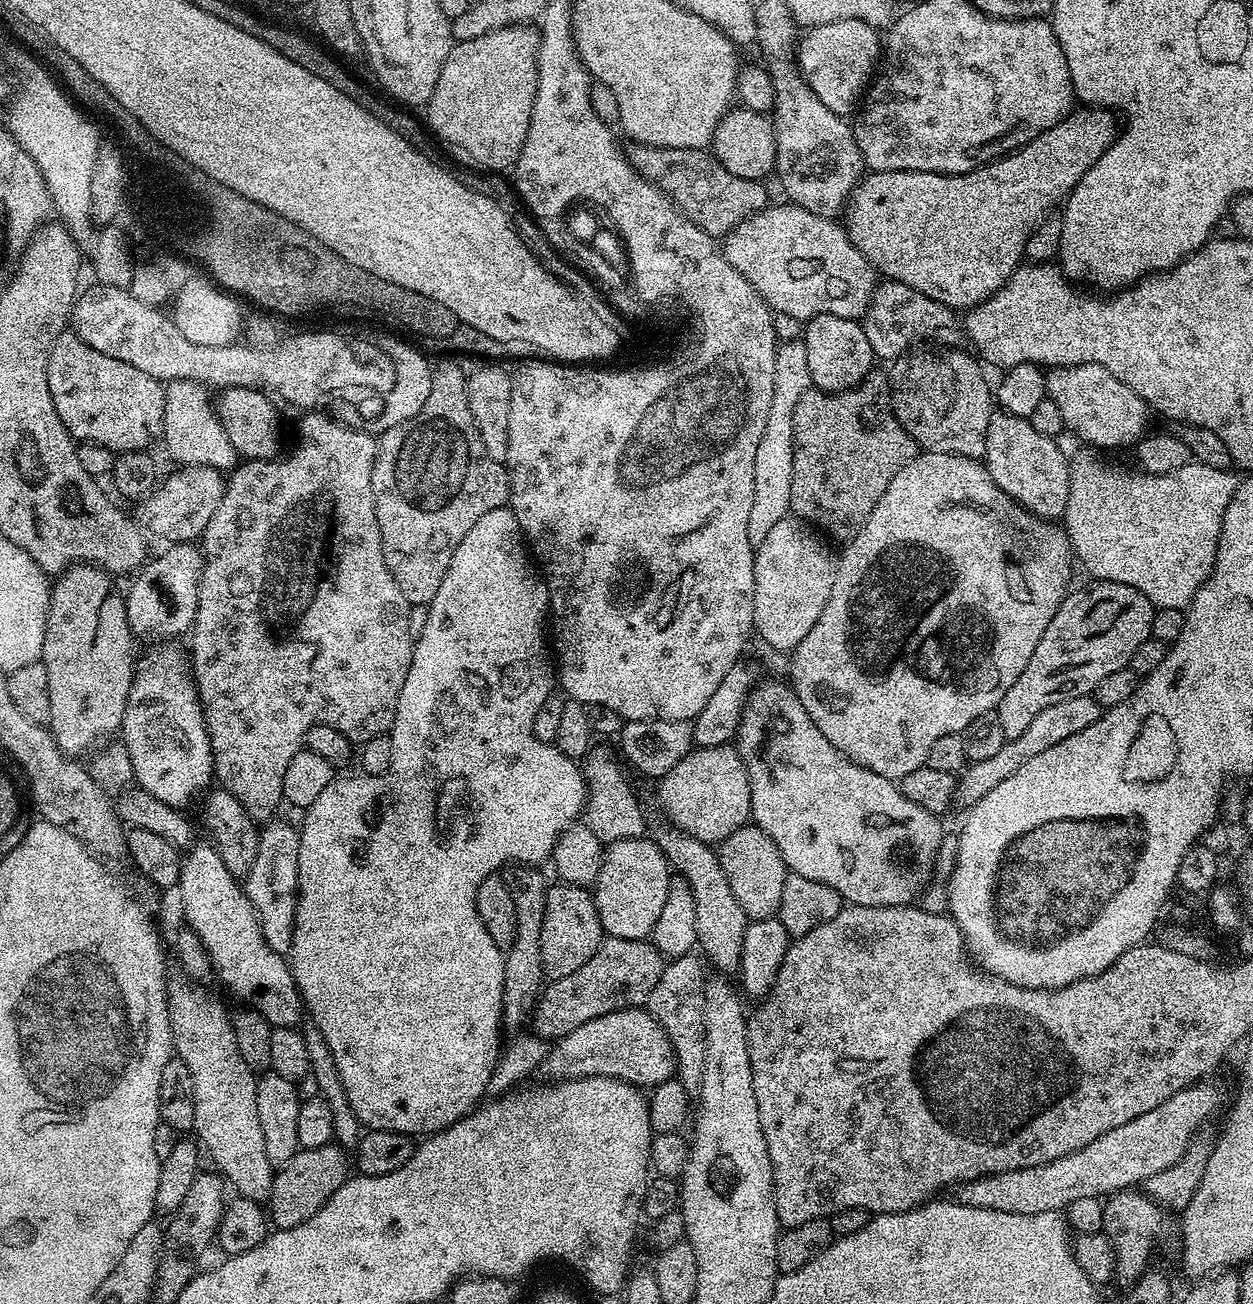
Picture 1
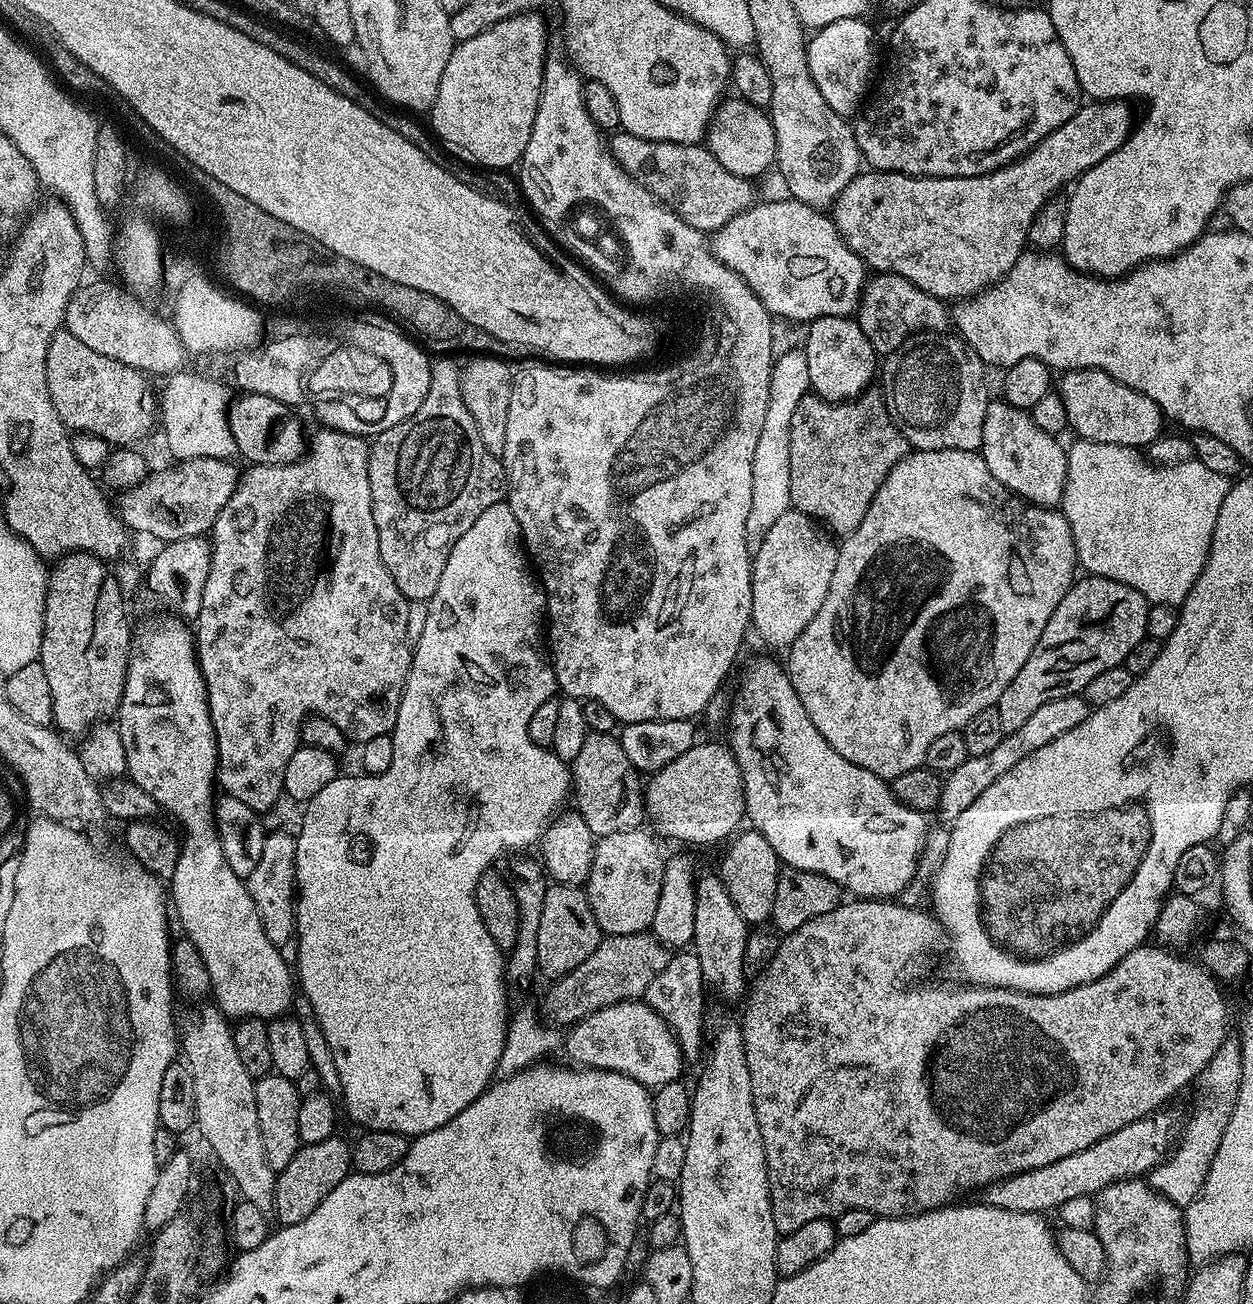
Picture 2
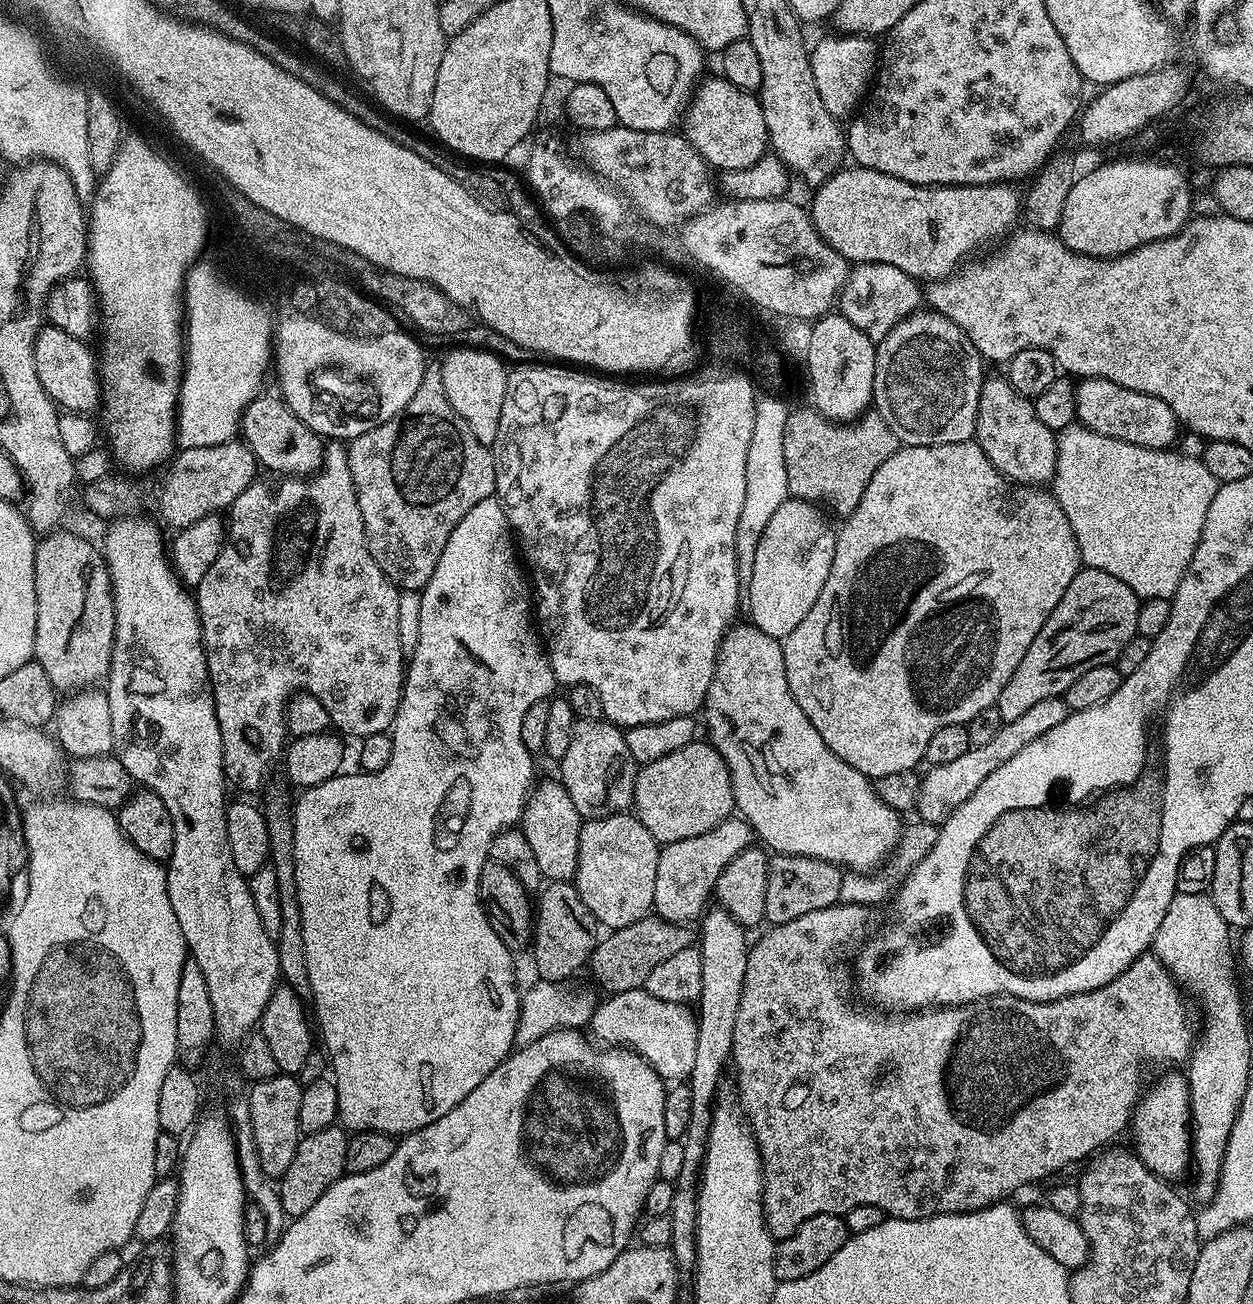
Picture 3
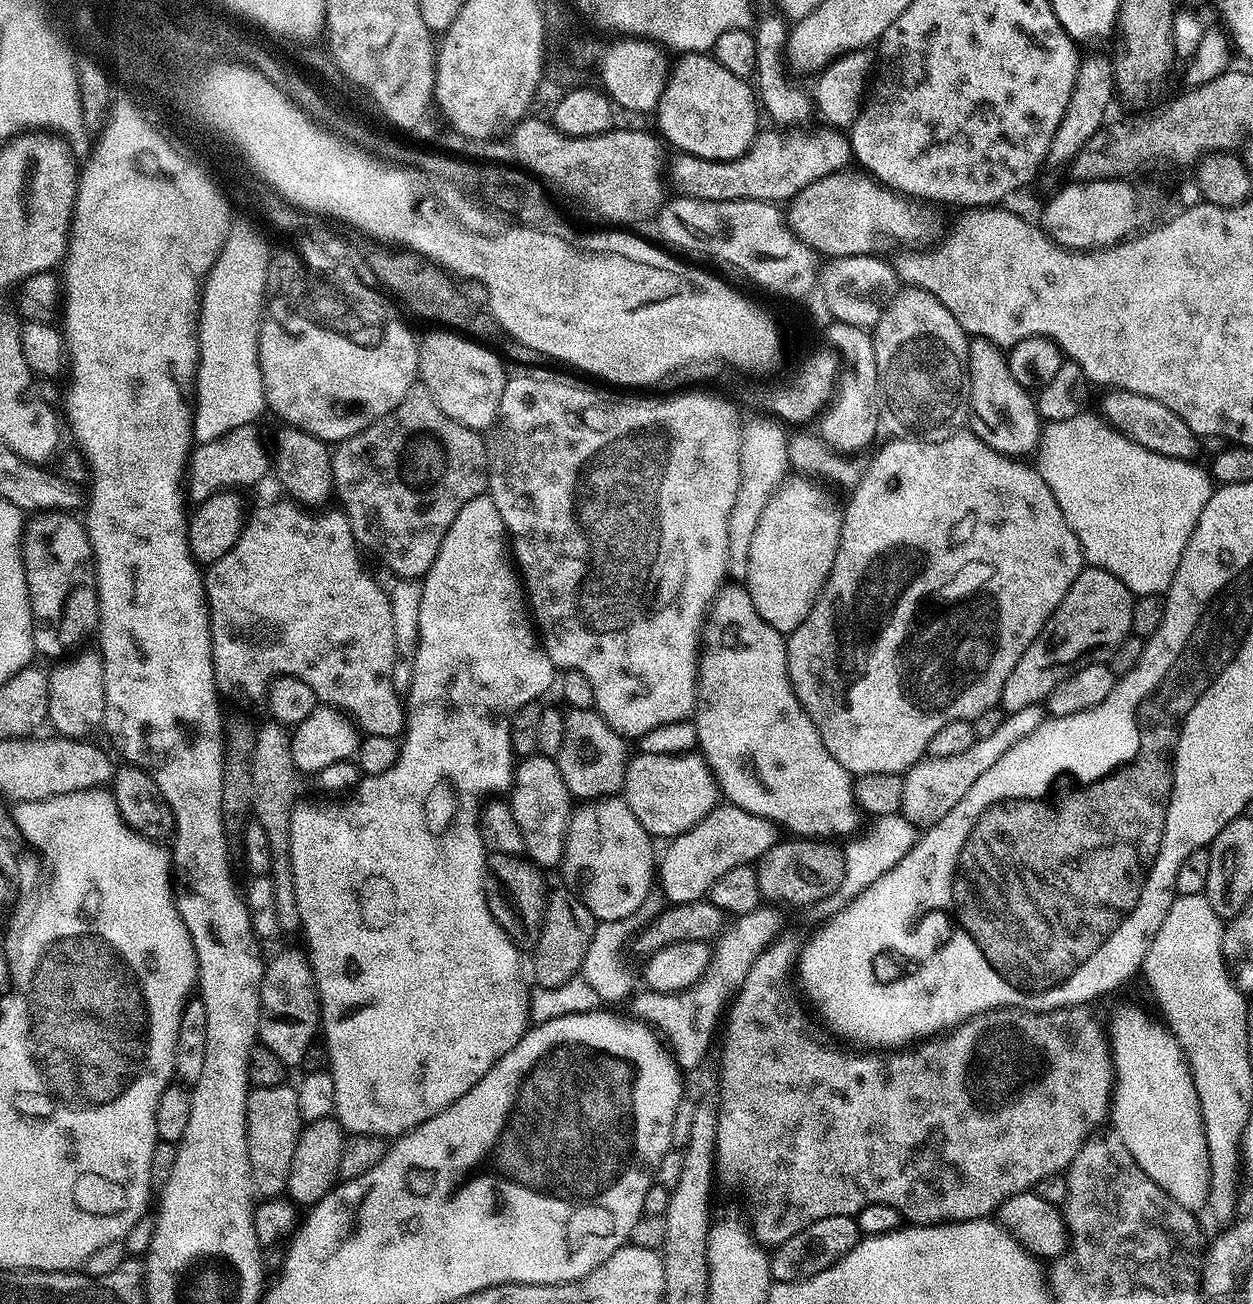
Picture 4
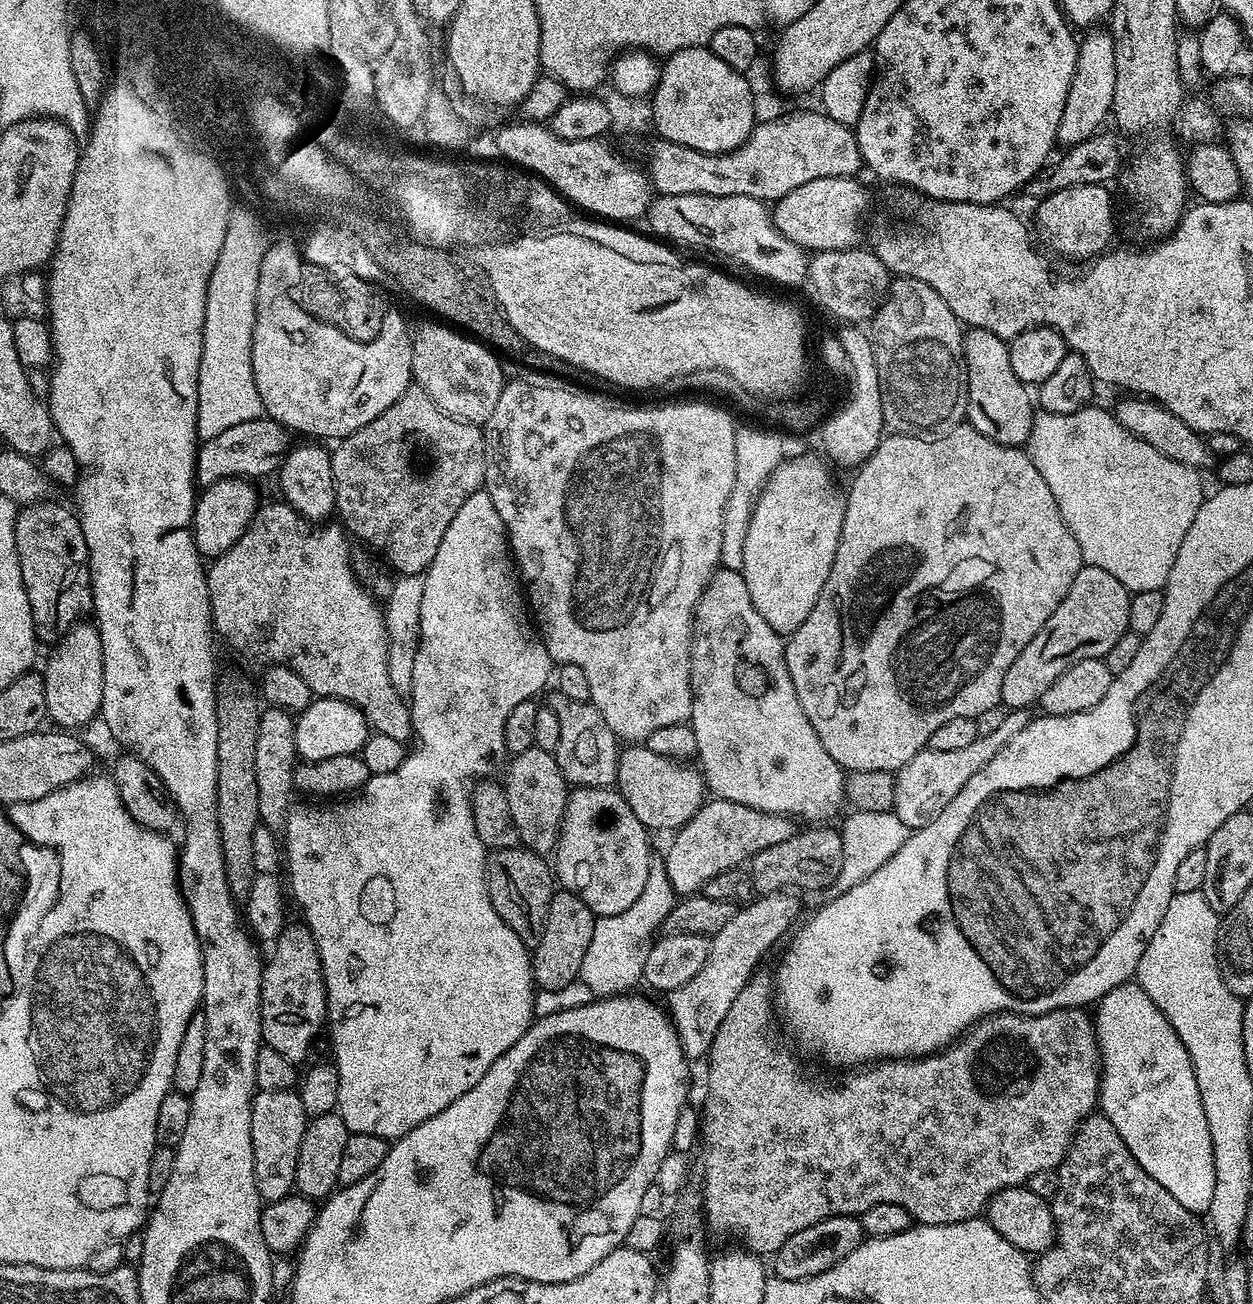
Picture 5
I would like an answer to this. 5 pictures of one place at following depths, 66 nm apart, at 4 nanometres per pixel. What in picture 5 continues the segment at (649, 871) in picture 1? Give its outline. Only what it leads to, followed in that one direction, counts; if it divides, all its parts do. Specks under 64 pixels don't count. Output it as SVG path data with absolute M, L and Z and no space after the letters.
M573 787L565 802L564 817L561 819L560 835L554 851L554 876L559 887L565 892L572 892L588 909L598 916L622 914L629 906L634 906L642 886L646 886L646 874L654 862L652 848L648 845L650 832L638 820L637 815L616 790L612 788L577 788Z

